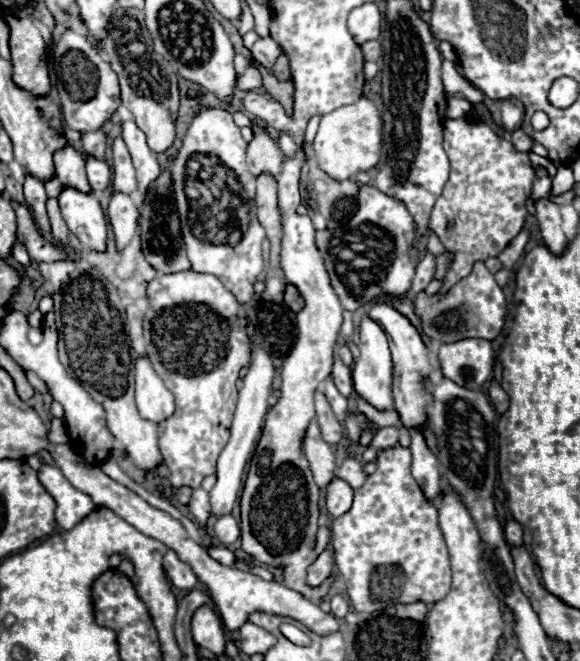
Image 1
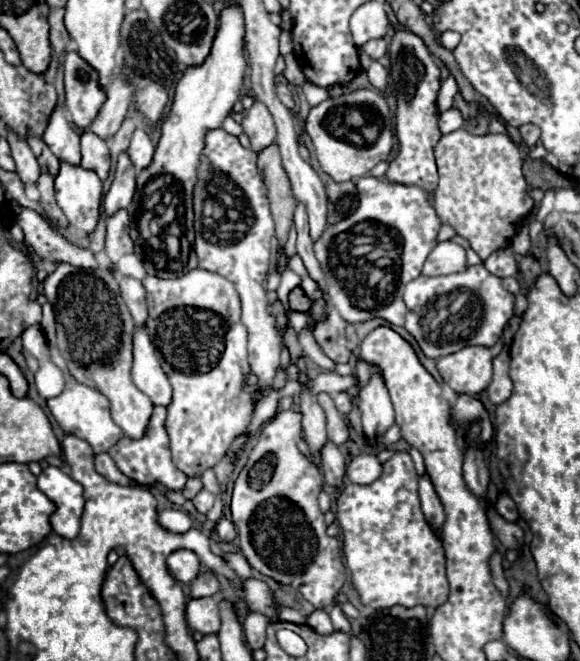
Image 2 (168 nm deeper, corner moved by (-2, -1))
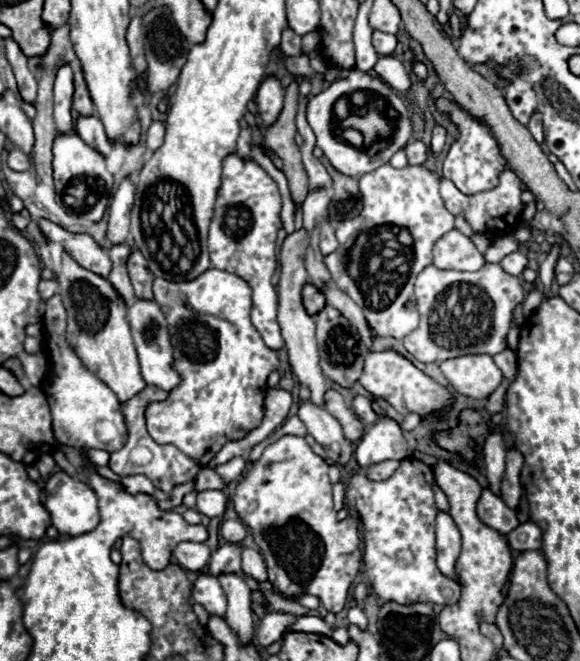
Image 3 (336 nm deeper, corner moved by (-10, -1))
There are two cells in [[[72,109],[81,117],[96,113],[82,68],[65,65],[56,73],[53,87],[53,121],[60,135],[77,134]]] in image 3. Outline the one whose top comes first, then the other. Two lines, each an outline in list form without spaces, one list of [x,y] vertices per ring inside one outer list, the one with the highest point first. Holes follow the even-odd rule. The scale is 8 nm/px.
[[[65,65],[56,73],[53,87],[53,121],[60,135],[76,135],[72,118],[72,101],[74,97],[74,67]]]
[[[80,66],[74,67],[73,82],[74,97],[72,101],[72,107],[74,111],[80,113],[81,117],[91,117],[91,115],[96,113],[94,102],[92,101],[90,91],[88,91],[84,73]]]

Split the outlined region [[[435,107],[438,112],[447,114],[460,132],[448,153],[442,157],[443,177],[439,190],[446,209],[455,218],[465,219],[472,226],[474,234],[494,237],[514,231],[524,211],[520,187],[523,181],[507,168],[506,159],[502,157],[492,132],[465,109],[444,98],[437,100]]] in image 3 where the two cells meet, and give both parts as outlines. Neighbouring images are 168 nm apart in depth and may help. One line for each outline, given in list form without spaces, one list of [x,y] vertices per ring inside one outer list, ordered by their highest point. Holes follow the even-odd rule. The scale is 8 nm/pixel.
[[[444,98],[437,100],[435,107],[438,112],[447,114],[449,119],[458,126],[460,132],[456,141],[450,146],[448,153],[442,157],[443,178],[453,181],[454,185],[465,195],[493,189],[497,185],[500,170],[507,169],[507,162],[502,157],[490,129],[481,121],[471,117],[465,109]]]
[[[507,168],[500,170],[497,185],[487,191],[465,195],[454,185],[453,181],[443,177],[440,181],[439,190],[446,209],[455,215],[455,218],[462,217],[465,219],[472,226],[474,234],[494,237],[495,235],[510,233],[519,226],[525,205],[522,201],[522,189],[520,187],[522,184],[523,181],[516,176],[516,173]]]

